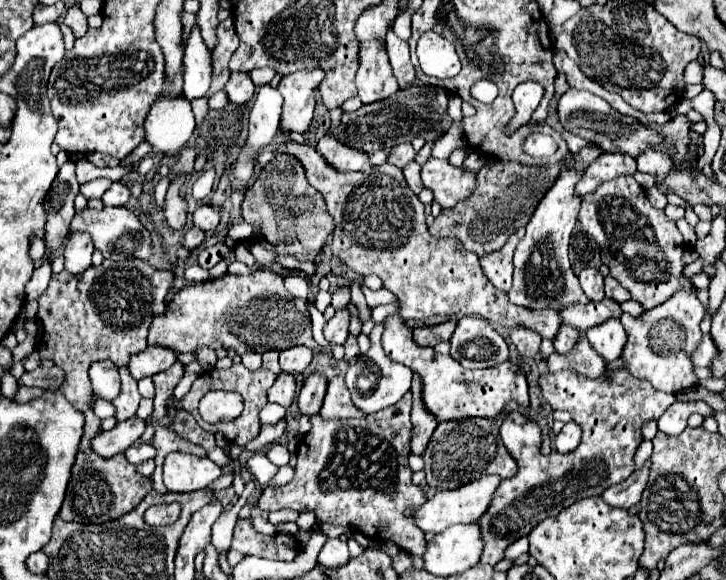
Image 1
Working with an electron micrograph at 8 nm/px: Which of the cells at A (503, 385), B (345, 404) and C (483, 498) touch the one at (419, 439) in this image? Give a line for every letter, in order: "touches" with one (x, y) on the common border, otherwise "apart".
A: touches (422, 400)
B: apart
C: apart

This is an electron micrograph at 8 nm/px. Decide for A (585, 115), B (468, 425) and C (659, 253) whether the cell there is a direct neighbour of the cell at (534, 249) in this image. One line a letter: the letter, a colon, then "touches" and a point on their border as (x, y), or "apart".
A: touches (597, 146)
B: apart
C: touches (578, 211)

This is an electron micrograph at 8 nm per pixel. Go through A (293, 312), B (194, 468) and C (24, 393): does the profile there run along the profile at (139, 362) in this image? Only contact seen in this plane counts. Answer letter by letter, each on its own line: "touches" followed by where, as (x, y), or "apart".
A: touches (164, 347)
B: apart
C: apart

